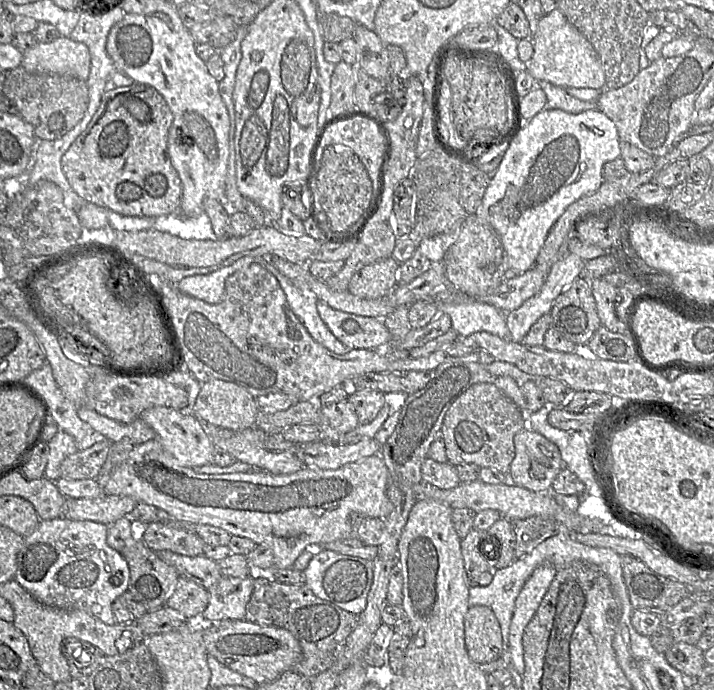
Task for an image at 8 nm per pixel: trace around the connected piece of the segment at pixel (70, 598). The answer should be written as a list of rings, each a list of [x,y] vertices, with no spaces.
[[[65,517],[41,521],[33,532],[23,537],[13,579],[46,606],[77,609],[105,624],[115,624],[111,606],[114,600],[127,591],[130,573],[121,553],[107,545],[107,530],[108,525],[102,523],[69,520]]]

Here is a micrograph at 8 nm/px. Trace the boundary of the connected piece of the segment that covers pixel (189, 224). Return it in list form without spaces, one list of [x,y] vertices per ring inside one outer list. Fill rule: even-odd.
[[[180,211],[157,216],[151,229],[167,232],[183,239],[217,239],[206,212],[202,212],[197,217],[186,217]]]

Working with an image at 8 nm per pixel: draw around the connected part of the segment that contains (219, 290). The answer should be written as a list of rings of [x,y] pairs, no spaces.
[[[245,256],[237,259],[232,264],[225,266],[221,269],[213,271],[208,274],[197,274],[193,276],[188,276],[183,278],[177,283],[177,288],[183,294],[197,298],[209,304],[218,304],[224,299],[225,295],[225,283],[229,276],[233,275],[235,272],[250,266],[254,261],[258,261],[256,258],[266,258],[266,257],[278,257],[278,256],[262,256],[262,257],[251,257]]]

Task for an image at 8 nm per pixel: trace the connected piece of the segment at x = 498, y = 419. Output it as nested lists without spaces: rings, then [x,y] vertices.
[[[494,383],[472,385],[447,411],[440,431],[448,463],[477,465],[506,475],[515,456],[514,436],[527,427],[527,413],[519,409]]]

